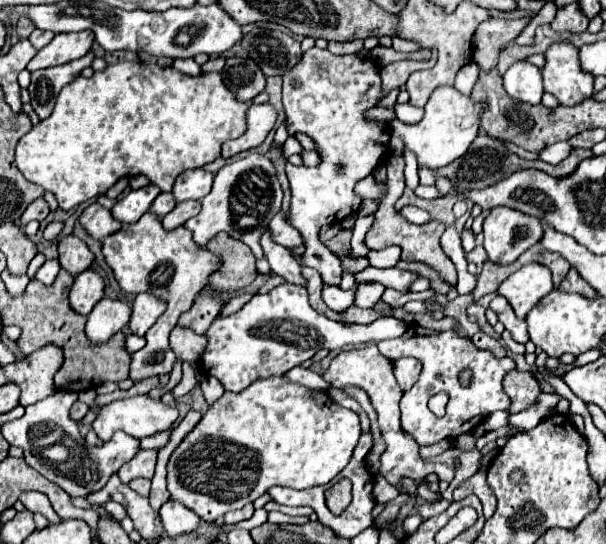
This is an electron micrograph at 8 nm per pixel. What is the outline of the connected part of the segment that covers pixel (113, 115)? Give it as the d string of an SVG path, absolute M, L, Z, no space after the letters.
M120 61L108 65L104 71L96 71L90 79L76 77L68 83L60 91L52 115L20 139L16 165L30 183L54 193L64 211L104 195L122 177L144 175L162 191L172 191L182 171L212 163L220 157L224 141L236 139L246 131L246 111L248 105L236 99L216 71L192 77L174 67Z

